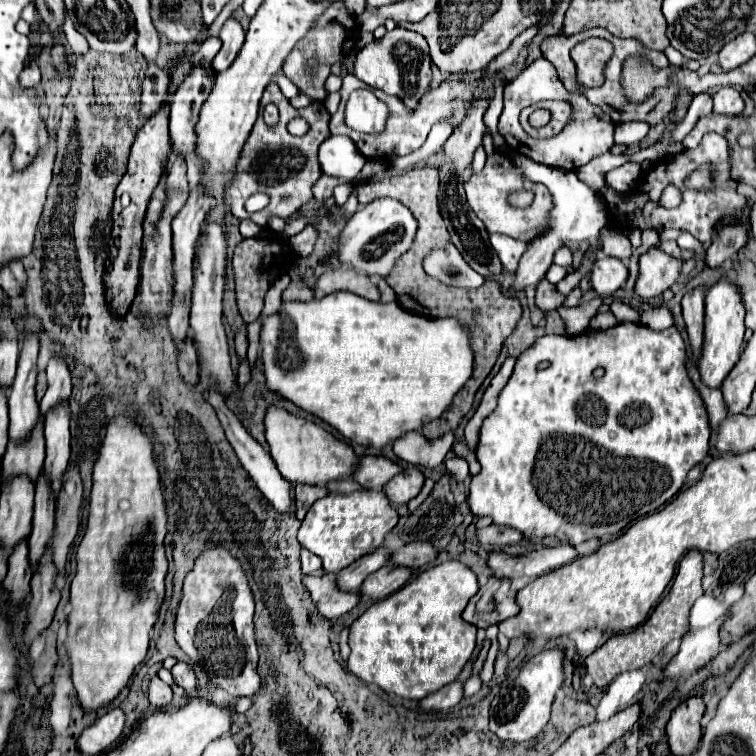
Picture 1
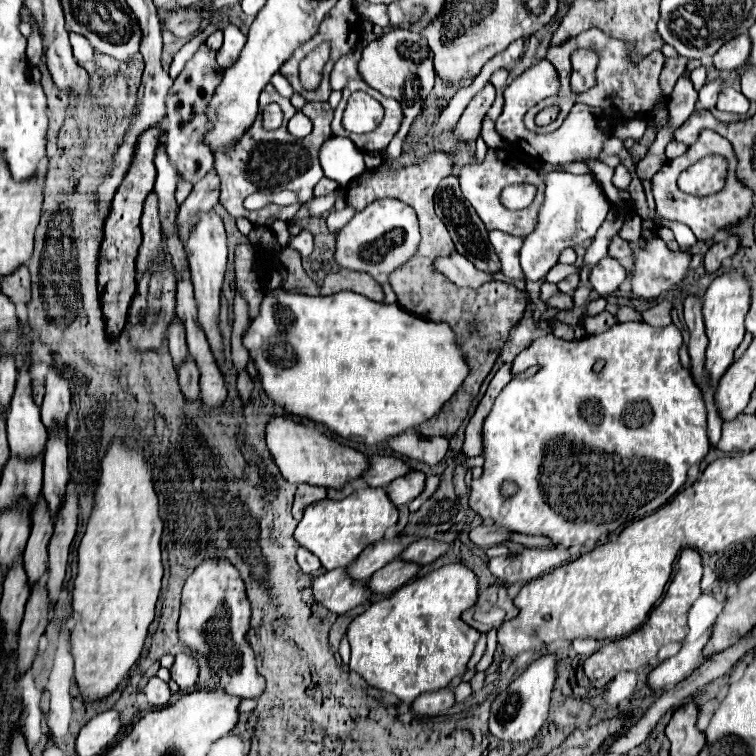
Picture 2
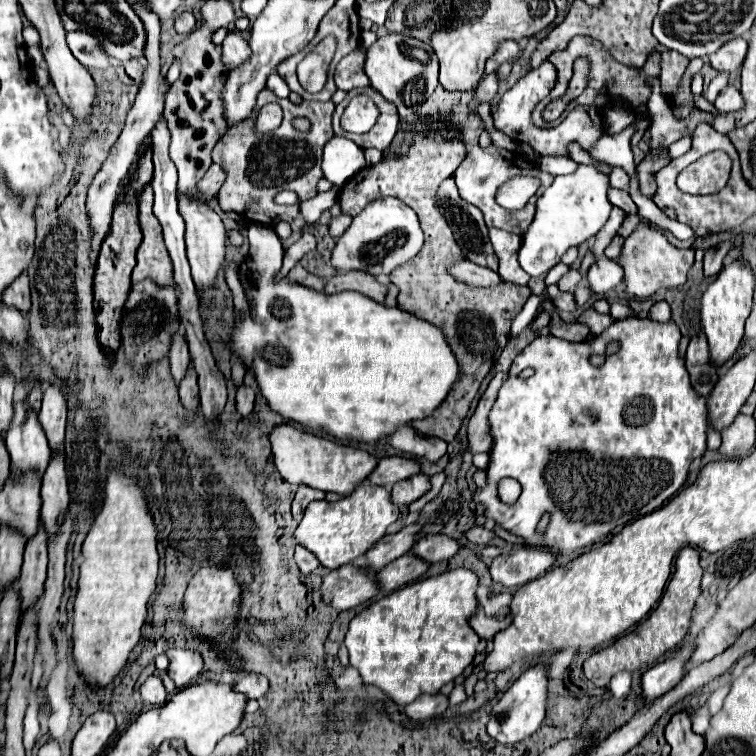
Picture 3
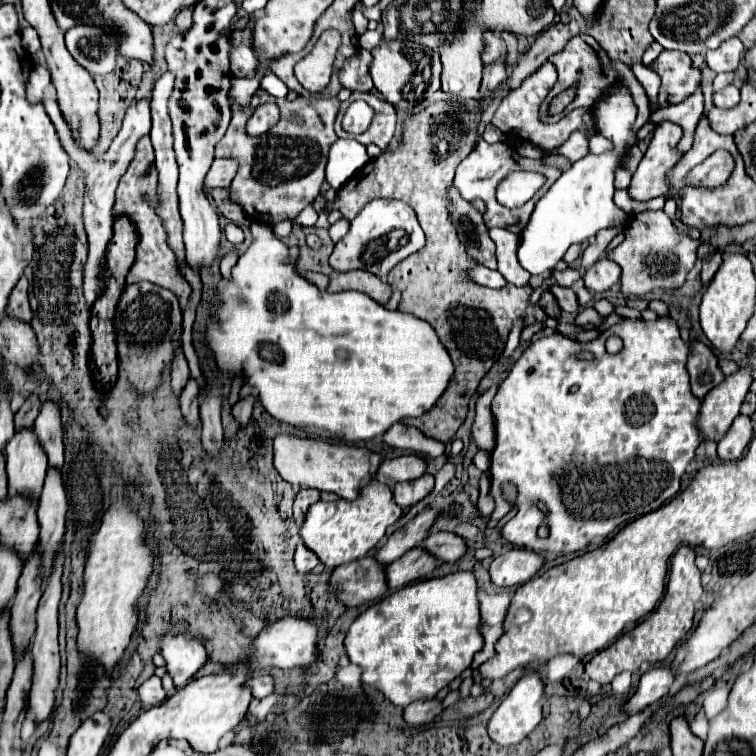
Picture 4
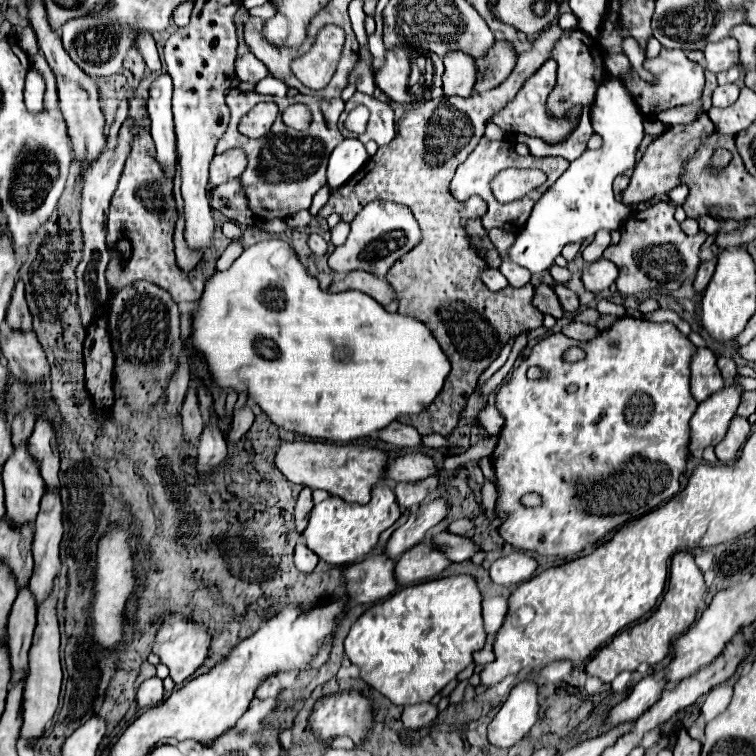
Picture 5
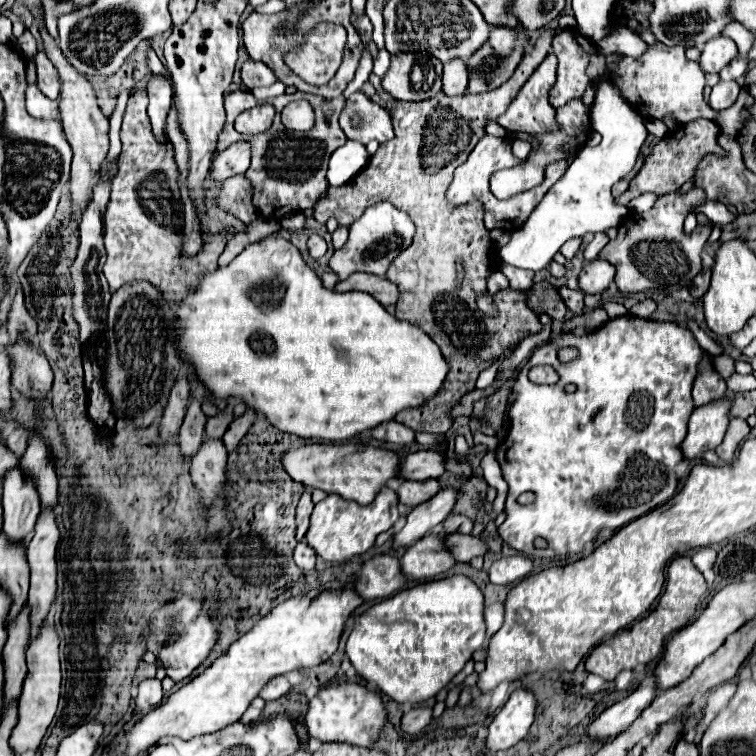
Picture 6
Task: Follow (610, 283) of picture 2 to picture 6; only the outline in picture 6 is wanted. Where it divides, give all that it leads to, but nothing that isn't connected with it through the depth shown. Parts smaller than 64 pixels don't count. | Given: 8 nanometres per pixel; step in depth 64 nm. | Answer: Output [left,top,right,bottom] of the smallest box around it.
[578,260,616,294]

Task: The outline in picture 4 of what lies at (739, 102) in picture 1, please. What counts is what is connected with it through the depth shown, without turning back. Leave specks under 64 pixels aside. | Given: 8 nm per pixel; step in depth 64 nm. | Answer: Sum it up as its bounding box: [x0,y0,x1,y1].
[714,86,740,108]

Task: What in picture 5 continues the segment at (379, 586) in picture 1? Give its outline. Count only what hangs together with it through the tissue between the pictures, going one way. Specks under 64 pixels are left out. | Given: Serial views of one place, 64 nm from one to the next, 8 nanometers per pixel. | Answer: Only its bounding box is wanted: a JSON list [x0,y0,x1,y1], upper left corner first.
[396,538,452,584]

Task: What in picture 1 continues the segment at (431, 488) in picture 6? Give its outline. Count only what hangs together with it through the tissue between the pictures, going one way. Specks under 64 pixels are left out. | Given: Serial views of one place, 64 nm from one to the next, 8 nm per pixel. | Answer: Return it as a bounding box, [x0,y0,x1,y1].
[384,468,424,504]

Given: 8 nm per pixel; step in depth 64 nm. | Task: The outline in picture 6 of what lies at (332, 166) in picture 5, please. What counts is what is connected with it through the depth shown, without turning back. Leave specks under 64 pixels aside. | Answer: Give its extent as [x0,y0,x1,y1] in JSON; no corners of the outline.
[328,142,368,186]

